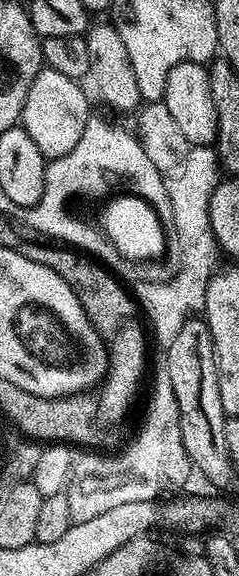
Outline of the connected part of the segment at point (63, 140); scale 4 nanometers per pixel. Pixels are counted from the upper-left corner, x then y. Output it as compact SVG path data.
M43 68L37 73L27 92L19 125L25 129L27 136L31 136L31 140L35 140L39 152L43 152L46 160L67 156L67 152L71 152L71 148L79 144L83 128L87 128L91 111L89 111L89 98L81 86L84 85L78 79Z

